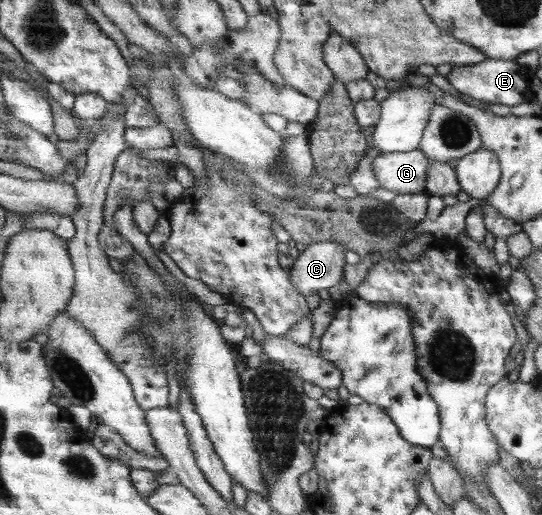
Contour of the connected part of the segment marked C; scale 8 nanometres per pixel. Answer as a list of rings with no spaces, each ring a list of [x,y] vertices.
[[[319,242],[299,253],[290,270],[299,293],[305,296],[328,290],[345,276],[345,250],[337,242]]]

